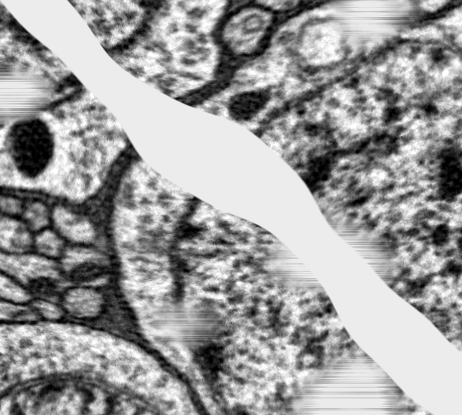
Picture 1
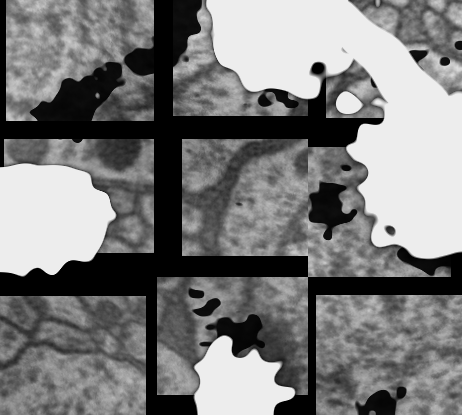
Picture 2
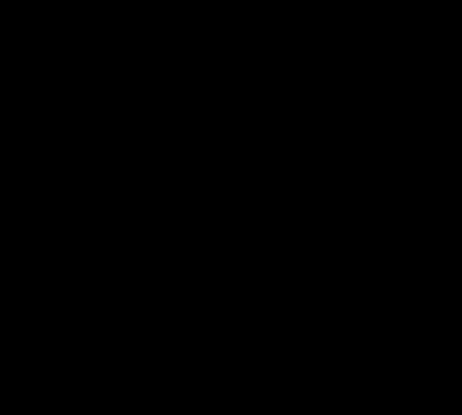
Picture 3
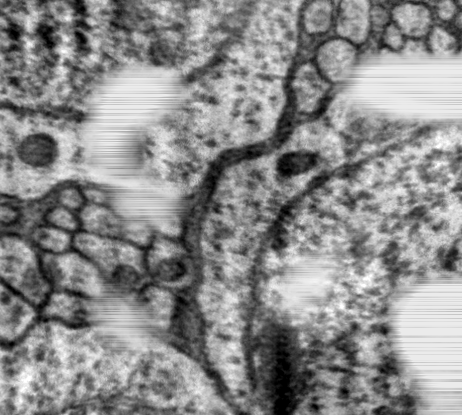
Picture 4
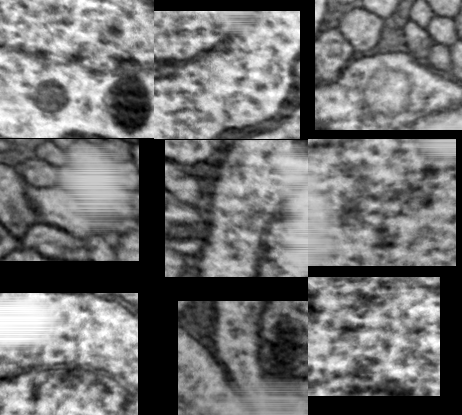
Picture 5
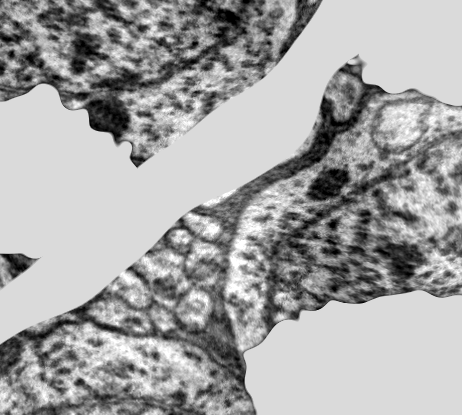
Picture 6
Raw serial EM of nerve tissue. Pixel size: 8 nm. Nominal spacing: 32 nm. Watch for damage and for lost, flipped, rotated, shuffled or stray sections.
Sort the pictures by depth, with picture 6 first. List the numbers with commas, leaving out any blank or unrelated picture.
6, 1, 5, 2, 4

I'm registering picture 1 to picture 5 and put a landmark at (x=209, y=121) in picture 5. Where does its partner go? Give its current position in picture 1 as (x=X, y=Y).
(x=115, y=138)

